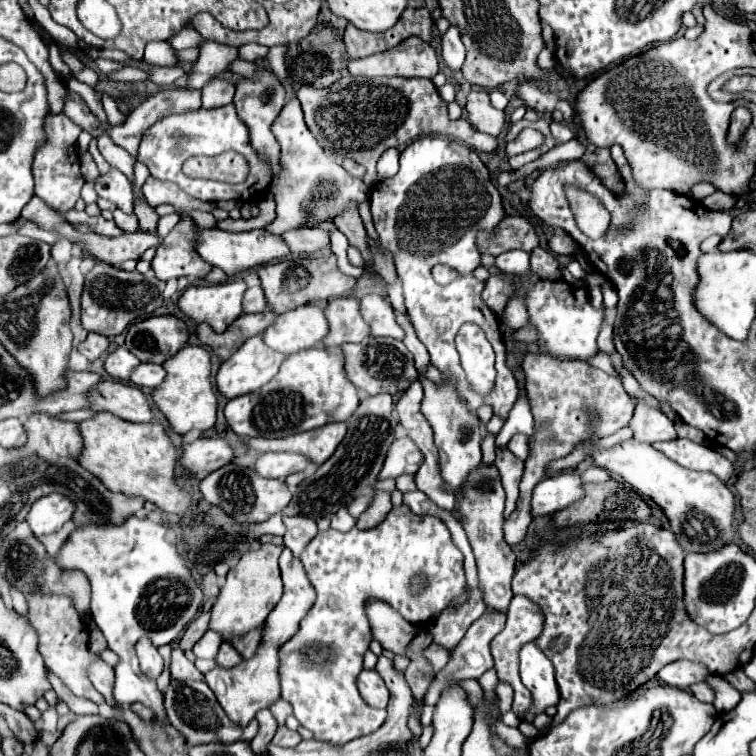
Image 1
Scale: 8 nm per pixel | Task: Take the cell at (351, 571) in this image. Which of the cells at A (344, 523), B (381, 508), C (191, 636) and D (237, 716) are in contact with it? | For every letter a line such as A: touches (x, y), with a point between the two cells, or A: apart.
A: touches (342, 531)
B: touches (375, 526)
C: apart
D: touches (299, 625)

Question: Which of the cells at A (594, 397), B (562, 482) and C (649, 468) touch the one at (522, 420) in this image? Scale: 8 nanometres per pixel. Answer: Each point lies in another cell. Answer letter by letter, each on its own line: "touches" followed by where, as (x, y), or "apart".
A: touches (533, 420)
B: apart
C: apart

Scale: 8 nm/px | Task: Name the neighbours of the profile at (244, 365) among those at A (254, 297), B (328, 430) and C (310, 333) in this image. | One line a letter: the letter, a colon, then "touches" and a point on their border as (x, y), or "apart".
A: apart
B: apart
C: touches (271, 347)

